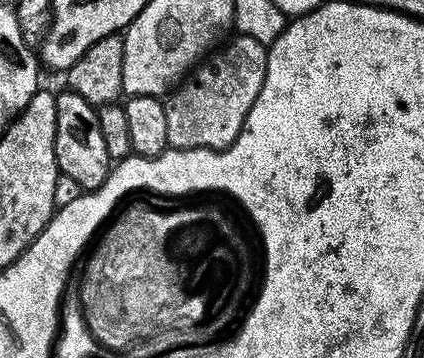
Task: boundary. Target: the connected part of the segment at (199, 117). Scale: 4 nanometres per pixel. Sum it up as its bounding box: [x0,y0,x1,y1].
[165,34,268,151]

